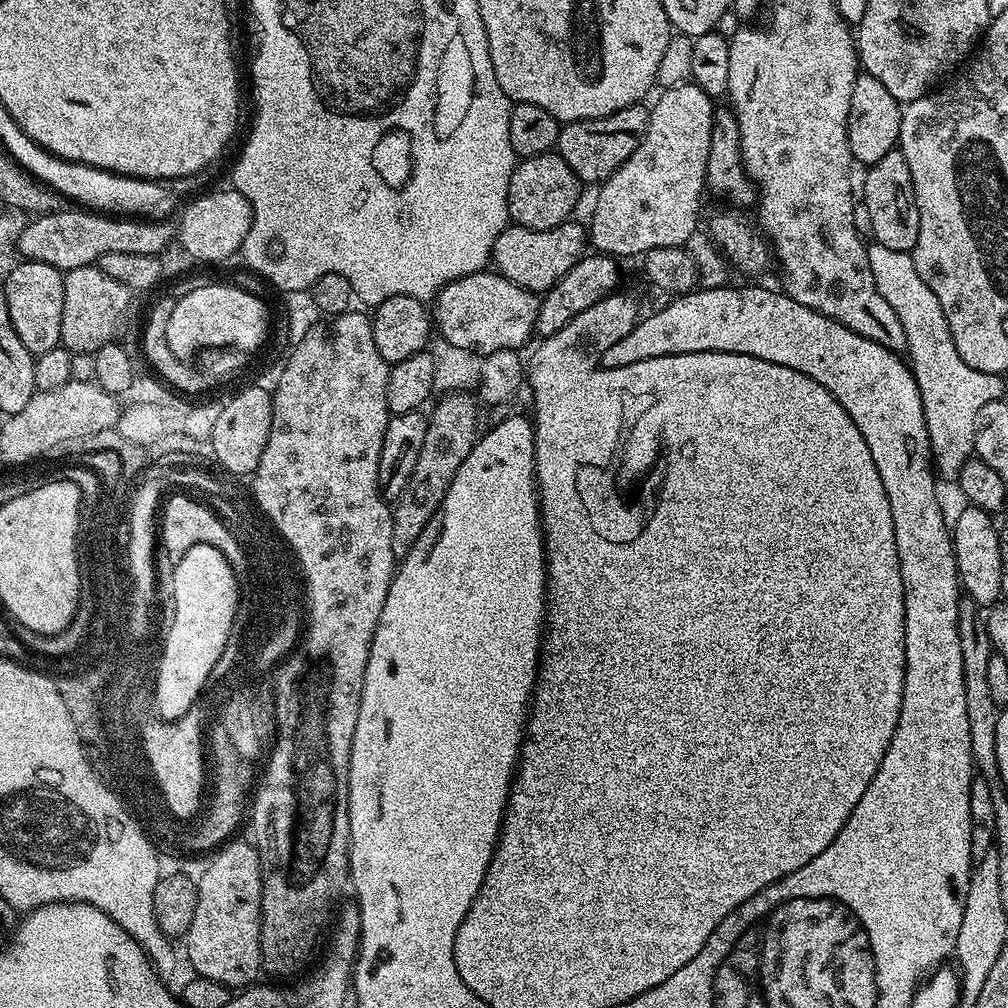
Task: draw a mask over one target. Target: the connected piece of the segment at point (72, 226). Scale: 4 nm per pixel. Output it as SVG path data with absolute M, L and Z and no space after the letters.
M87 210L66 211L46 212L32 218L25 228L23 225L16 238L17 253L24 260L46 262L46 266L54 266L65 273L78 270L78 266L96 264L102 258L102 254L160 256L178 240L177 225L167 219L125 218Z

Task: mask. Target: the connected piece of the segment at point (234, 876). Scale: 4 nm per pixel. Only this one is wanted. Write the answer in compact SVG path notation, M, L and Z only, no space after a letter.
M241 844L228 848L228 852L218 854L218 862L210 866L210 878L202 882L200 892L200 912L190 922L186 937L188 943L188 960L192 963L192 972L205 976L214 982L224 984L230 990L240 990L251 985L256 975L261 975L260 963L260 899L262 882L258 866Z

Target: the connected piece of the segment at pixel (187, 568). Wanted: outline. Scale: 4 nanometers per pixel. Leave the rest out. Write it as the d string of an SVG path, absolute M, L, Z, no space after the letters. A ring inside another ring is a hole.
M200 544L190 546L173 570L173 588L170 591L172 598L172 625L167 625L168 631L168 656L164 656L162 662L162 675L160 675L160 700L158 710L164 720L178 719L180 715L186 714L190 706L200 695L204 683L208 680L210 670L218 662L222 654L220 644L224 643L225 634L230 634L232 623L235 621L237 604L240 602L240 589L237 587L236 575L228 564L223 553L214 546Z

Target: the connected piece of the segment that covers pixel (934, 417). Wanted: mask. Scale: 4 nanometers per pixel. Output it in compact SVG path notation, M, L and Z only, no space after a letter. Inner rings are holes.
M875 242L869 243L867 249L874 286L878 286L878 294L890 302L894 314L898 314L898 322L902 322L902 330L906 332L906 360L918 382L935 471L941 477L944 475L946 479L955 481L964 463L976 450L978 410L982 410L986 402L994 402L1005 395L1004 384L1000 381L1003 379L995 372L974 370L974 366L966 366L966 362L962 362L962 354L958 354L958 346L954 346L954 338L950 338L950 326L946 322L946 314L942 314L942 302L938 302L938 298L934 298L934 290L922 282L922 274L918 274L909 253L886 250L886 246Z

